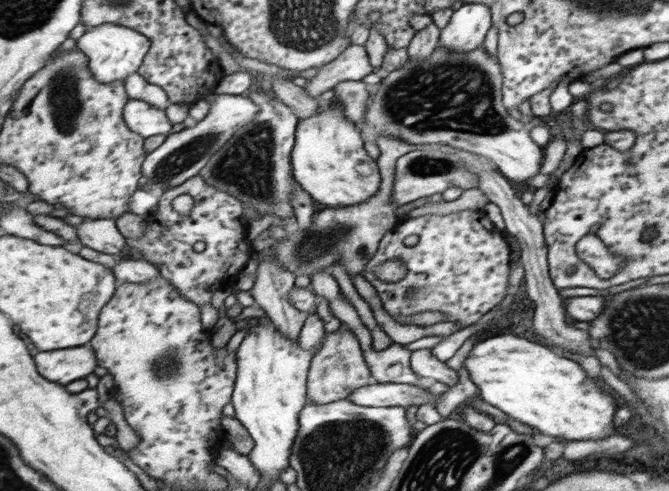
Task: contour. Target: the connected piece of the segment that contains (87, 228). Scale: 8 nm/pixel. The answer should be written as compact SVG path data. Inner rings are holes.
M88 218L78 226L80 238L86 246L96 248L106 254L120 254L129 246L128 238L120 232L115 219Z

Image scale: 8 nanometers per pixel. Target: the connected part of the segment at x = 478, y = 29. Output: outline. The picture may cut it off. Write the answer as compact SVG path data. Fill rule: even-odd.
M466 4L453 11L448 24L441 28L439 46L450 52L472 52L483 46L493 26L492 12L486 4Z

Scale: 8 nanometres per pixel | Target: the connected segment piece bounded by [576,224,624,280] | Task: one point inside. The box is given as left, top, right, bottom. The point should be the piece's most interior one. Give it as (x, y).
(590, 249)

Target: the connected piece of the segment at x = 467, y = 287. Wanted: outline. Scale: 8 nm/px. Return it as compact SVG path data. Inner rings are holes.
M484 209L462 210L450 214L422 214L420 211L410 214L406 221L396 222L392 229L384 233L374 256L366 263L363 276L374 286L380 296L381 303L386 312L393 316L412 316L426 310L450 315L446 322L458 321L464 328L476 324L482 316L494 308L504 294L508 293L508 264L510 264L510 248L506 238L496 230L496 226L488 220ZM406 236L418 236L418 243L414 246L404 244ZM388 259L402 259L408 267L406 276L398 282L384 282L376 278L374 268ZM408 288L414 288L414 299L406 300Z

